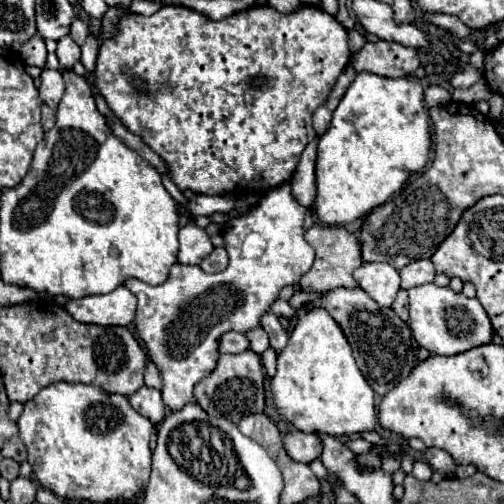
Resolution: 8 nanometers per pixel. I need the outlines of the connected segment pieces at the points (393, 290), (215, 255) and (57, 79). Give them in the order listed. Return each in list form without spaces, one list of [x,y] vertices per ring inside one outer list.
[[[364,263],[356,269],[354,279],[380,307],[390,307],[400,291],[400,275],[388,263]]]
[[[216,247],[208,257],[204,257],[204,261],[200,263],[202,271],[206,273],[216,273],[216,271],[224,271],[228,267],[228,253],[224,247]]]
[[[44,69],[42,75],[40,75],[40,99],[52,109],[56,111],[58,107],[58,101],[64,93],[64,79],[62,79],[62,73],[60,71],[52,71],[52,69]]]

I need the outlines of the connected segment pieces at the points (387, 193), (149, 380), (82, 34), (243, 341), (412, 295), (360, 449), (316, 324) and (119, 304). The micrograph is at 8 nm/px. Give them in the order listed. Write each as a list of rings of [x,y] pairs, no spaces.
[[[360,71],[354,83],[348,87],[340,105],[332,115],[328,131],[318,141],[316,159],[316,201],[314,209],[322,225],[346,225],[374,207],[386,203],[412,173],[418,173],[430,157],[430,117],[424,111],[424,87],[416,77],[380,77],[368,71]]]
[[[152,361],[146,365],[144,377],[146,377],[146,385],[148,385],[148,387],[162,389],[162,377],[160,377],[160,371],[158,371],[158,367],[156,367]]]
[[[74,19],[74,21],[72,21],[72,29],[70,29],[70,37],[72,37],[78,45],[82,45],[82,43],[86,41],[86,37],[88,37],[88,25],[86,25],[82,19]]]
[[[228,331],[224,337],[220,337],[220,353],[242,353],[250,347],[248,339],[242,333]]]
[[[428,283],[408,289],[408,301],[408,327],[412,329],[416,343],[428,349],[432,355],[458,355],[472,347],[492,343],[494,329],[486,309],[480,305],[478,299],[470,299],[462,293],[452,291],[450,287],[438,287],[436,283]]]
[[[358,437],[358,439],[350,439],[348,443],[346,443],[354,453],[368,453],[368,451],[372,451],[374,447],[378,447],[378,445],[372,445],[372,443],[368,443],[368,441],[364,441],[362,437]]]
[[[310,309],[298,321],[276,363],[276,375],[270,379],[274,405],[298,431],[344,437],[376,427],[374,391],[356,367],[342,329],[324,309]]]
[[[120,285],[106,295],[90,295],[78,301],[68,301],[66,311],[80,323],[130,325],[136,313],[136,297]]]

